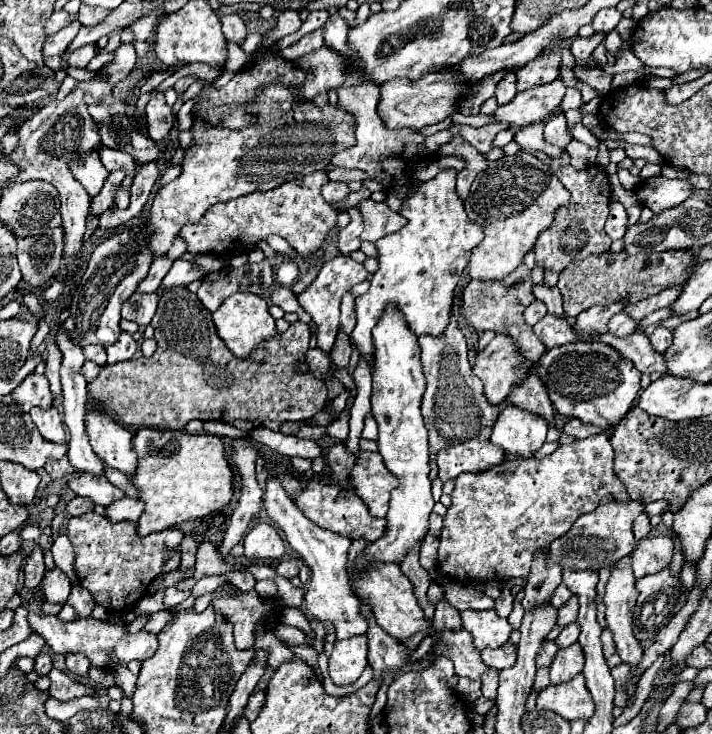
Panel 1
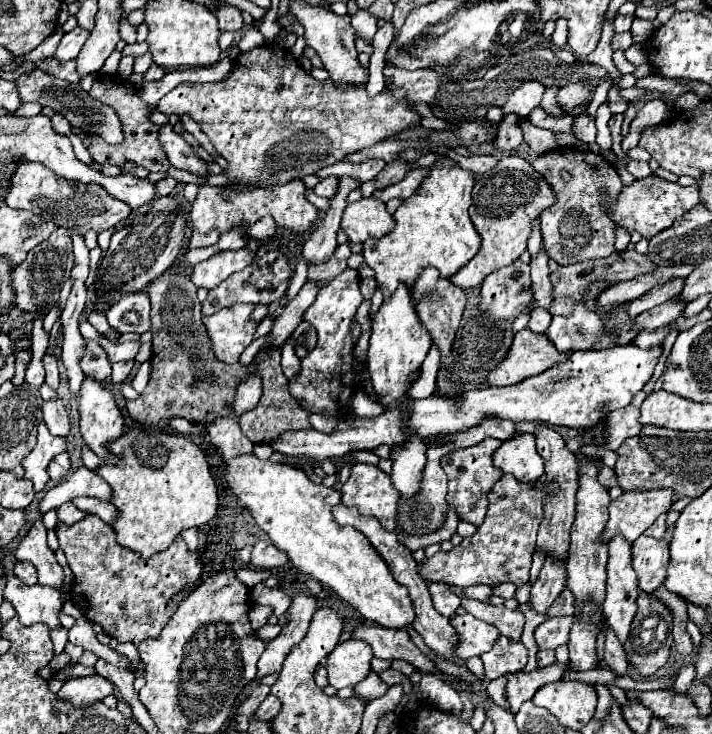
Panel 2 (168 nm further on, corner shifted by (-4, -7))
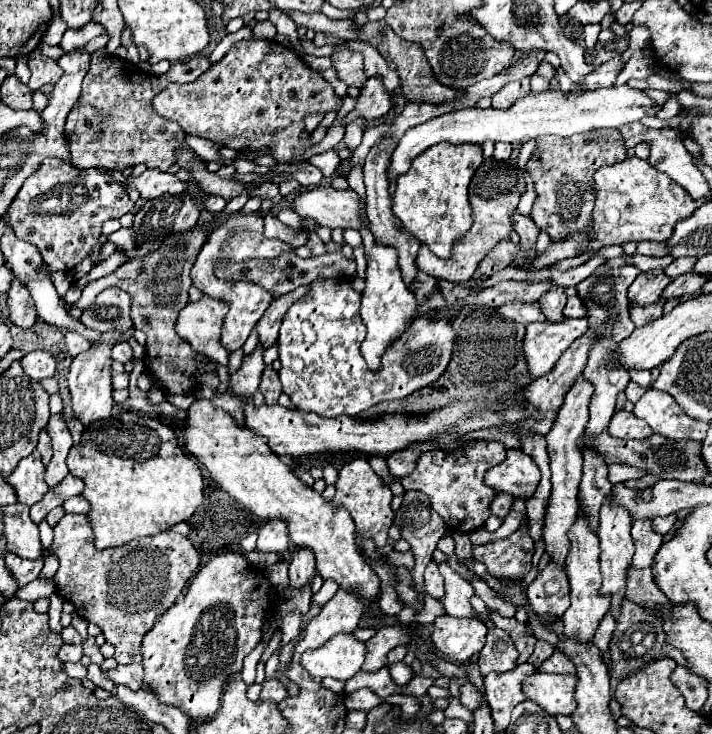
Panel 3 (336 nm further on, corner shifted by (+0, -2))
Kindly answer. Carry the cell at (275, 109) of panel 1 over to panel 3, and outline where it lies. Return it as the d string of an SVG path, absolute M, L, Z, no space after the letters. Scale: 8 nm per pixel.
M243 39L235 43L229 53L215 65L209 67L199 79L187 85L171 83L153 99L153 109L171 121L177 121L187 135L197 135L211 139L229 149L251 149L259 151L263 145L271 147L271 155L279 163L289 163L295 155L301 155L309 145L309 133L303 129L303 119L311 113L329 113L341 107L341 99L335 95L329 81L325 81L317 71L303 63L303 59L269 39Z

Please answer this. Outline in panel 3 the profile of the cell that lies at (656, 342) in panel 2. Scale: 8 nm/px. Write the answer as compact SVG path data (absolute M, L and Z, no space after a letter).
M655 301L655 303L649 303L647 307L643 305L631 305L629 311L631 311L631 321L635 323L635 327L643 327L651 321L655 321L659 315L663 315L663 303L665 301Z

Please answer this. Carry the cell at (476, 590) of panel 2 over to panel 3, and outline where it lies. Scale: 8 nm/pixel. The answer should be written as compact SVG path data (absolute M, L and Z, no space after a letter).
M439 563L439 571L445 577L445 599L443 599L443 607L445 611L451 615L453 613L453 605L455 605L455 613L453 615L465 615L465 617L477 617L469 597L473 595L473 587L459 577L449 563Z

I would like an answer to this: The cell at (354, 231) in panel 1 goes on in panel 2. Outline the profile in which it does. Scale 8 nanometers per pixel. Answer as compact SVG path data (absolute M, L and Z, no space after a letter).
M349 242L339 244L337 250L335 250L335 254L333 254L327 262L323 262L323 264L319 264L319 266L315 266L315 268L313 268L313 266L309 268L309 278L319 280L321 286L325 286L329 280L333 280L335 276L339 276L339 274L347 268L347 260L349 260L351 254L353 254L353 252L351 252Z

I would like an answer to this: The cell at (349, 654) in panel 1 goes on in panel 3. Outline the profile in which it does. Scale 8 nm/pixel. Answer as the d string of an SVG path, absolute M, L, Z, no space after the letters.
M335 635L323 647L301 655L301 665L313 677L333 677L339 681L351 679L363 661L365 645L353 635Z

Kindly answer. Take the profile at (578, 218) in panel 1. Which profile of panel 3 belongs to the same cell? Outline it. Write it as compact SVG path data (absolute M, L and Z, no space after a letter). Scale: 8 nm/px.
M607 129L595 141L585 141L581 135L573 137L543 137L535 139L537 147L527 161L527 171L533 175L537 199L531 209L531 219L539 229L545 229L553 241L565 239L591 225L591 211L595 203L593 173L603 165L613 165L627 157L627 147L617 129Z

